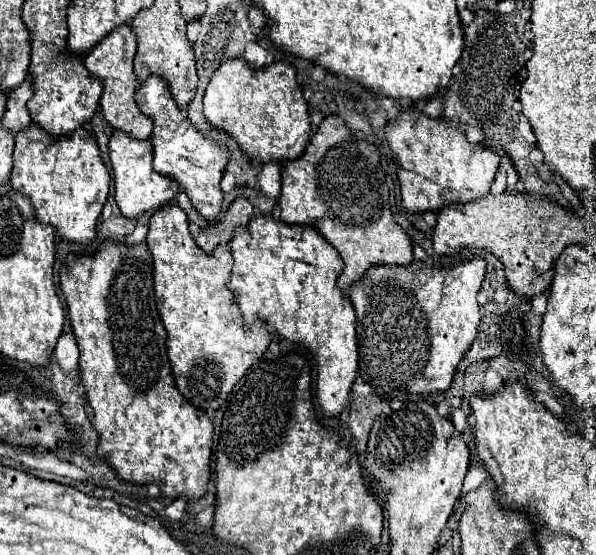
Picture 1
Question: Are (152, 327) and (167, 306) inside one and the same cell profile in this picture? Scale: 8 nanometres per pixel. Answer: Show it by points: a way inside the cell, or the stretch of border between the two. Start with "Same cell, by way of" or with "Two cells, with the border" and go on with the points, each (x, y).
Two cells, with the border (145, 242), (153, 259), (155, 302), (160, 319), (167, 331), (166, 347), (171, 372), (180, 393), (187, 399)

